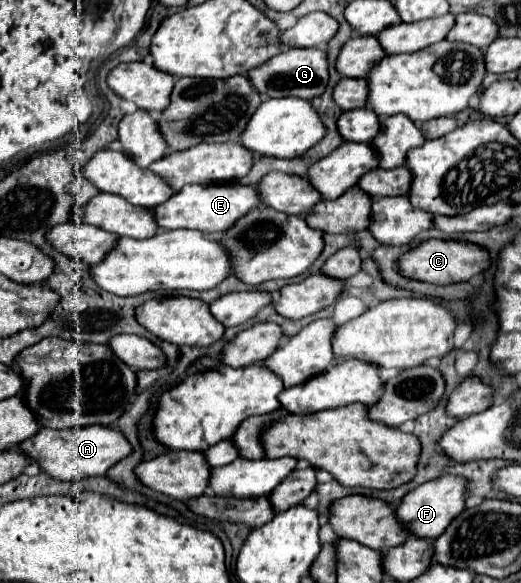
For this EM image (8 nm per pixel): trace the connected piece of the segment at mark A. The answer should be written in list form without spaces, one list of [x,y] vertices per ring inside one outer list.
[[[42,427],[38,435],[32,439],[26,439],[18,445],[24,453],[28,453],[42,471],[52,475],[60,481],[72,481],[72,479],[84,479],[88,475],[104,475],[110,467],[114,467],[118,461],[128,457],[132,453],[132,445],[124,437],[122,431],[112,427],[80,427],[80,429],[62,429],[54,431],[48,427]]]

